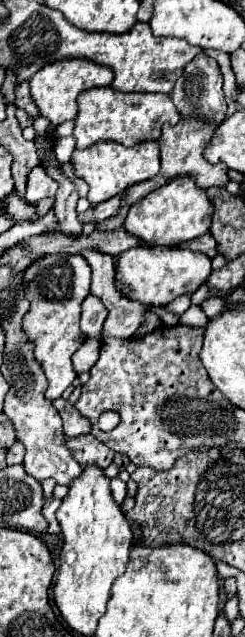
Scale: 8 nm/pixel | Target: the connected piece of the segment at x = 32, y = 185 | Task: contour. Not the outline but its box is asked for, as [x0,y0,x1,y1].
[24,166,58,204]

